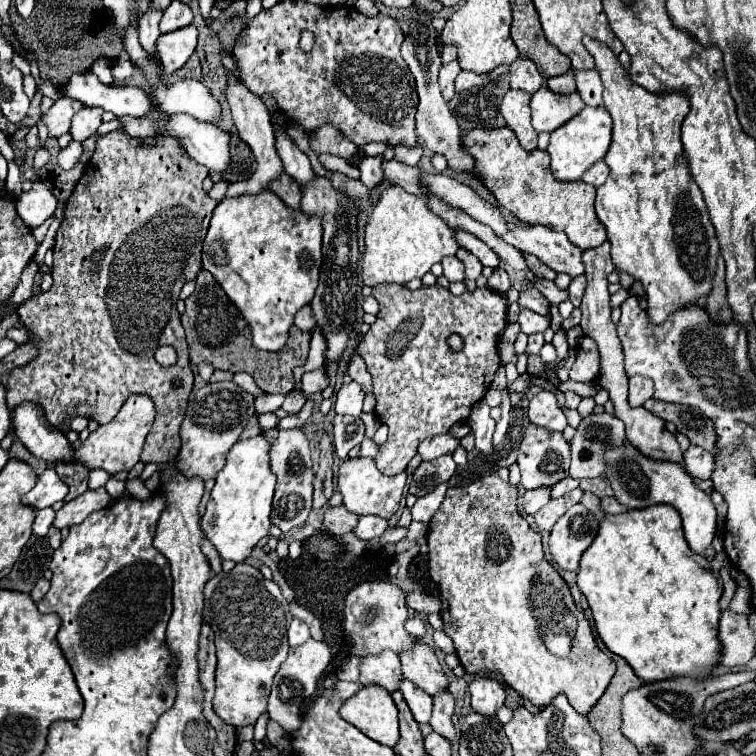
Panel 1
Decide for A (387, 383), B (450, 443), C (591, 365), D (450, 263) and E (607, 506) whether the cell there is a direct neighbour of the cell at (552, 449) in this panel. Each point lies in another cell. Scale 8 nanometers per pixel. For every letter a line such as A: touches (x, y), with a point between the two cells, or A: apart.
A: apart
B: apart
C: apart
D: apart
E: apart

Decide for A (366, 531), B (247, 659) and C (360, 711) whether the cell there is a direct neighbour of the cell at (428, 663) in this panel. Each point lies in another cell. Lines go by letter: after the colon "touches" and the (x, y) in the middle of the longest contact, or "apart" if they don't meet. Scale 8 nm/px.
A: apart
B: apart
C: apart

